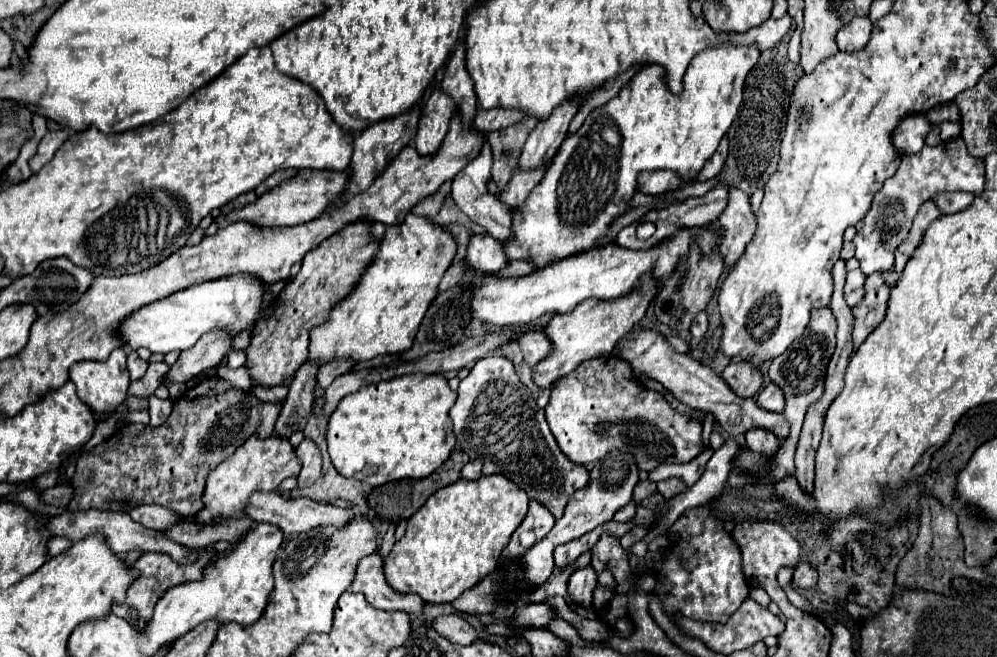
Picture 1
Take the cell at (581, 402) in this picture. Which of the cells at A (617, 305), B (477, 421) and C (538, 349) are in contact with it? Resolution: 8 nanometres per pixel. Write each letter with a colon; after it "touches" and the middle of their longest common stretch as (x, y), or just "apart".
A: touches (580, 364)
B: touches (557, 445)
C: apart

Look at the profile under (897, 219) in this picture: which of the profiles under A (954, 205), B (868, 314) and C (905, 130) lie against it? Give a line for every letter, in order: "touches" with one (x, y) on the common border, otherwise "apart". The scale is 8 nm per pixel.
A: touches (952, 191)
B: touches (880, 277)
C: touches (914, 152)

